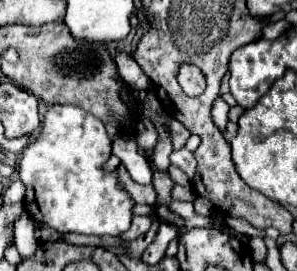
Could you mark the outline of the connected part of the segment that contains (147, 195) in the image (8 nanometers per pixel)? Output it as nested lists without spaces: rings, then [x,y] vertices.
[[[119,166],[119,178],[121,178],[121,184],[127,188],[127,192],[131,194],[131,198],[137,202],[137,204],[149,204],[149,206],[155,206],[155,190],[151,186],[141,186],[137,182],[131,180],[129,172],[125,172],[123,166]]]

